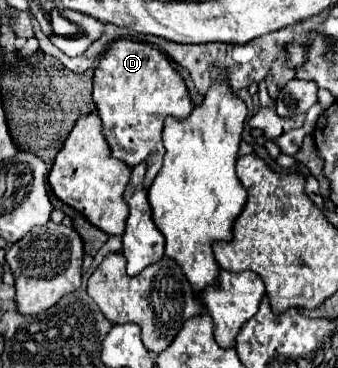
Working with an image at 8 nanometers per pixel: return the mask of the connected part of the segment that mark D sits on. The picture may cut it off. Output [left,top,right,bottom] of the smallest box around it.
[93,39,193,187]

